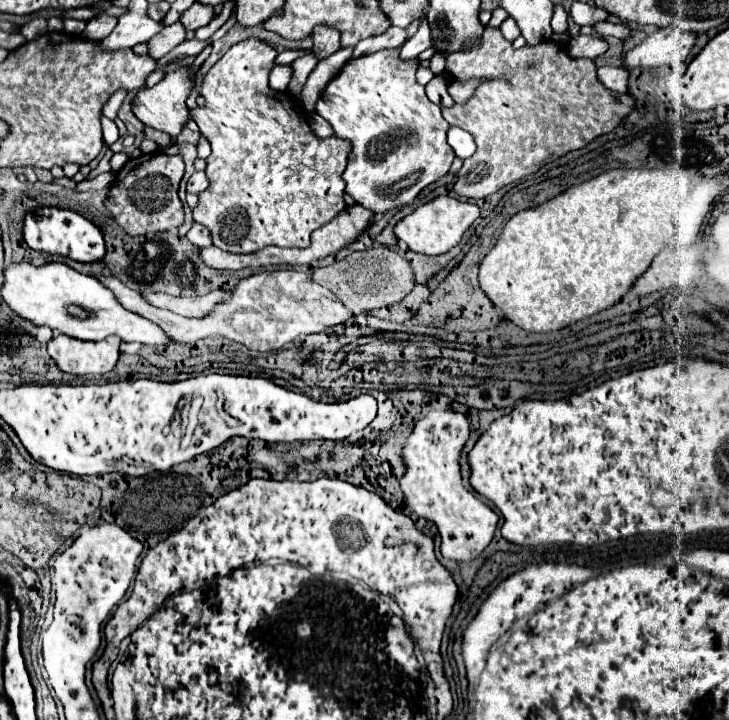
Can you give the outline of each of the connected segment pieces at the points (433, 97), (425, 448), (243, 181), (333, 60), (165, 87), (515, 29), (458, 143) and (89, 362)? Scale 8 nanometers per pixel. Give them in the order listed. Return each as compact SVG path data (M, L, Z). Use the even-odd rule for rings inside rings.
M435 75L435 77L425 85L425 93L427 93L429 101L435 103L435 105L439 105L439 107L451 107L451 105L453 105L453 99L449 97L445 79L443 79L441 75Z
M453 409L429 411L417 421L413 433L401 449L405 475L401 479L401 491L405 505L427 521L433 521L441 535L441 553L445 559L457 563L469 563L477 559L483 549L491 543L499 517L465 485L459 473L459 451L463 449L469 435L469 421L465 415Z
M259 37L235 43L203 79L201 95L207 101L205 107L191 111L201 135L211 143L211 155L205 167L209 187L199 195L193 219L211 231L215 247L229 253L255 253L267 245L307 247L311 233L345 209L345 181L341 173L351 155L351 143L335 135L319 139L309 127L301 103L291 93L269 87L269 73L275 67L277 55Z
M339 49L335 55L319 61L319 65L309 73L309 79L301 91L301 103L309 113L315 111L315 103L321 97L325 83L329 83L329 79L339 71L339 67L351 59L351 51L353 49Z
M183 65L183 67L177 67L175 71L169 71L155 87L151 87L151 89L145 87L137 93L137 97L133 99L133 113L145 125L159 129L159 131L165 131L175 141L177 135L181 133L181 129L185 127L185 123L189 121L187 99L195 87L195 79L197 79L197 73L191 71L191 65Z
M509 16L504 22L501 27L501 33L503 33L503 37L510 41L513 42L517 37L521 35L519 27L516 25L516 21Z
M451 127L447 131L447 139L449 139L449 145L453 147L455 155L461 157L461 159L467 159L475 153L475 141L473 141L473 135L461 127Z
M55 335L47 351L61 371L73 375L103 375L109 373L119 359L121 339L107 337L103 341L81 341L69 335Z

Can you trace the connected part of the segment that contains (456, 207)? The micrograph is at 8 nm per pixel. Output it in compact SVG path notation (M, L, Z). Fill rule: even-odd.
M439 195L433 201L417 207L411 215L403 217L395 225L397 239L403 239L411 251L425 253L425 255L441 255L447 253L451 247L455 247L463 233L473 225L473 221L479 217L479 207L469 201L459 201L449 195Z

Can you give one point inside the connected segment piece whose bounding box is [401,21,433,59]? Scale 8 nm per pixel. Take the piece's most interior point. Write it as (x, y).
(423, 40)

